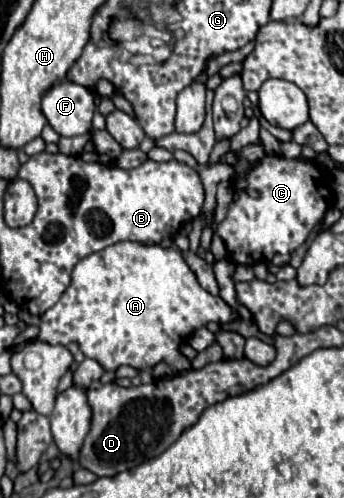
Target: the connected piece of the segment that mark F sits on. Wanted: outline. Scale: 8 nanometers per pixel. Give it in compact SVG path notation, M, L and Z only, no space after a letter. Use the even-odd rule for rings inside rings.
M61 82L43 96L41 112L59 136L79 136L91 130L95 100L87 88Z

